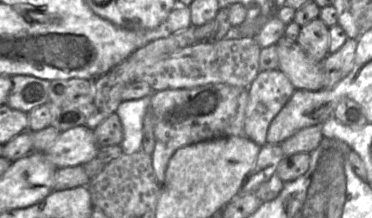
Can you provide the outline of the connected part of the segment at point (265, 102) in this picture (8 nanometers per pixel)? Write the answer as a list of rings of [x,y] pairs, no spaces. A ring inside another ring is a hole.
[[[278,68],[260,71],[248,87],[245,110],[245,136],[262,147],[272,120],[296,91],[289,78]]]

